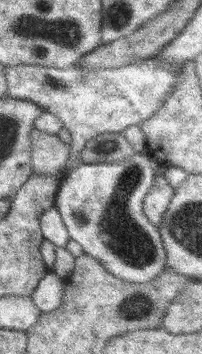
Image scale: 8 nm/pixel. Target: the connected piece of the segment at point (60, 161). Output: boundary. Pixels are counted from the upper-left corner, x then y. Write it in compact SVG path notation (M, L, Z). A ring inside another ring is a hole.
M34 126L31 131L31 164L36 174L50 175L67 166L69 144L57 135L44 133Z

